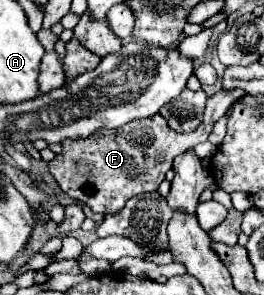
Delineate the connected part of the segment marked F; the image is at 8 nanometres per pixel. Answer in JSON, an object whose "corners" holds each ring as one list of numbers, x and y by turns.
{"corners":[[241,89,217,91,207,100,201,125,189,135,171,131,167,121,157,113,145,121,131,121,129,127,117,129,117,133,101,129,101,133,93,133,93,137,85,137,85,141,65,141,61,153,49,161,49,173,69,197,85,203,91,211,103,215,117,213,127,199,157,191,165,173,171,169,173,159,185,153,185,149,193,149,207,141,214,124,225,115,227,107,243,95,245,91]]}

